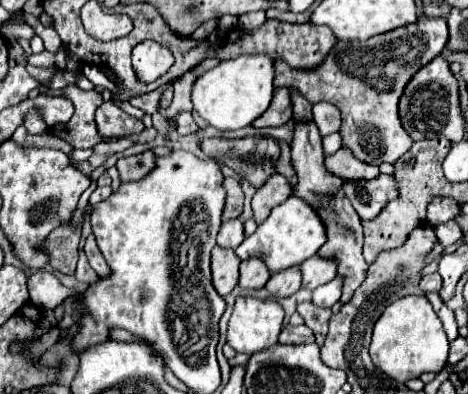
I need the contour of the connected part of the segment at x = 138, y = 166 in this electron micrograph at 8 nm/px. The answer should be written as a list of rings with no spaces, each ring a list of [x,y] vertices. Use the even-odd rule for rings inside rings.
[[[145,151],[135,157],[123,157],[117,161],[117,171],[121,177],[121,183],[127,181],[141,181],[147,177],[157,165],[157,155],[153,151]]]

